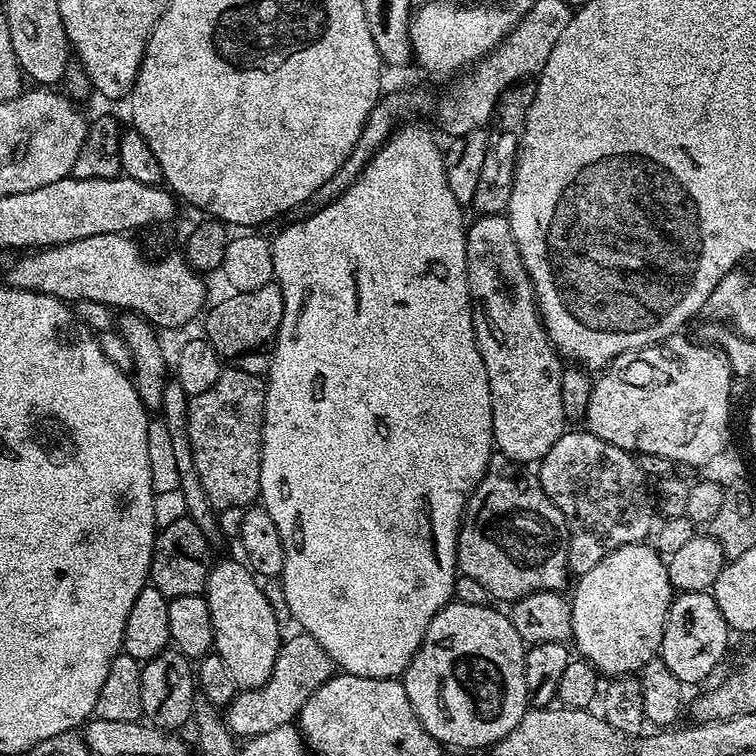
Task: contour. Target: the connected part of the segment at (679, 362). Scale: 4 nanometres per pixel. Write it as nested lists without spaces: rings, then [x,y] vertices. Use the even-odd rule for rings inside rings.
[[[677,334],[661,343],[650,344],[647,348],[638,348],[634,352],[623,352],[618,358],[614,358],[607,368],[603,369],[595,377],[590,394],[589,406],[586,415],[587,431],[593,432],[598,438],[618,446],[622,450],[633,454],[645,452],[646,454],[661,455],[668,459],[673,465],[678,464],[698,464],[705,466],[710,462],[710,458],[718,454],[722,449],[729,447],[728,440],[728,415],[732,412],[732,382],[734,383],[733,369],[728,364],[728,359],[724,353],[715,347],[709,346],[704,342],[687,340],[684,334]]]

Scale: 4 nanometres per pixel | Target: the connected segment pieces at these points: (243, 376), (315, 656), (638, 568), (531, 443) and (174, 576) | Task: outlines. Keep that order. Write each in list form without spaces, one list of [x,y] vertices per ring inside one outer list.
[[[228,366],[221,371],[218,382],[210,386],[210,390],[205,390],[203,394],[191,397],[188,401],[188,430],[190,438],[190,450],[193,451],[194,468],[201,479],[202,488],[205,491],[206,498],[216,510],[226,508],[247,508],[257,503],[260,495],[260,455],[262,454],[262,426],[264,425],[264,390],[266,384],[260,376],[250,374],[238,366]]]
[[[300,630],[297,633],[281,643],[270,678],[257,688],[237,691],[232,703],[227,705],[226,723],[233,737],[251,738],[283,724],[292,724],[299,717],[302,706],[306,706],[309,698],[333,675],[334,665],[326,650],[318,646],[309,632]]]
[[[641,542],[614,550],[594,570],[575,581],[576,593],[571,593],[572,635],[581,657],[593,665],[596,671],[608,678],[639,673],[646,662],[657,659],[664,633],[668,608],[674,599],[674,589],[668,577],[665,557],[651,543]]]
[[[477,215],[476,221],[466,228],[466,266],[468,267],[468,293],[472,299],[472,321],[476,331],[476,345],[482,354],[492,395],[492,439],[499,455],[509,456],[521,466],[535,465],[562,438],[566,430],[563,412],[562,357],[552,345],[538,311],[536,291],[524,265],[522,254],[514,242],[507,215]]]
[[[181,515],[180,518],[157,531],[148,571],[151,587],[169,598],[182,598],[186,594],[201,595],[207,589],[208,574],[214,563],[214,555],[208,549],[209,537],[204,536],[188,515]]]

